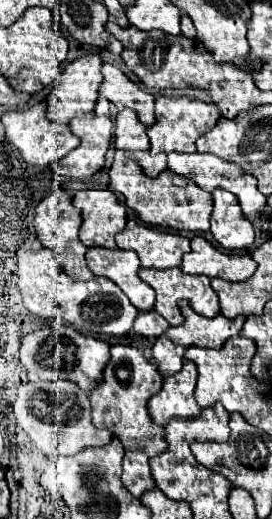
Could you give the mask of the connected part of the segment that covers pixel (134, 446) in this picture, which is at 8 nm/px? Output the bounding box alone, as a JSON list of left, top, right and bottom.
[89,344,167,498]

